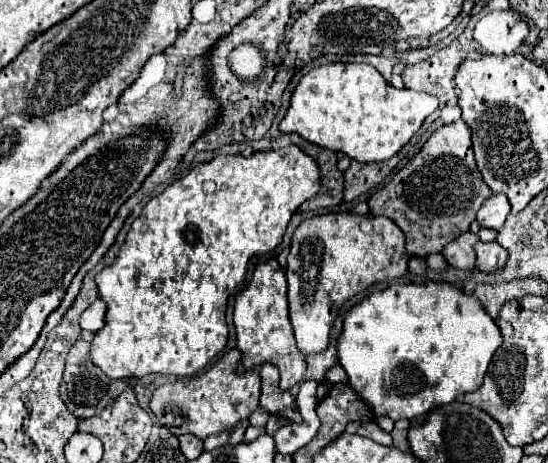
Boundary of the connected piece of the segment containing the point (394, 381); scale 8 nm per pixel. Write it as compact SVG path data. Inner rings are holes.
M424 282L424 284L394 284L386 290L380 290L380 292L372 292L370 296L366 296L360 304L356 304L344 318L344 330L338 338L338 358L340 358L340 364L344 366L346 374L348 374L348 384L354 388L356 394L360 394L362 400L366 400L370 404L370 408L374 410L374 414L386 414L390 416L392 420L400 420L400 418L422 418L426 412L430 412L434 406L440 406L440 404L448 404L452 402L456 396L460 394L466 394L466 392L472 392L476 388L480 388L482 384L482 378L488 370L488 364L492 360L492 354L500 348L502 344L502 336L500 336L500 330L496 326L496 322L492 318L486 316L482 304L474 298L474 296L468 296L464 294L462 290L454 288L454 284L446 284L446 282Z

